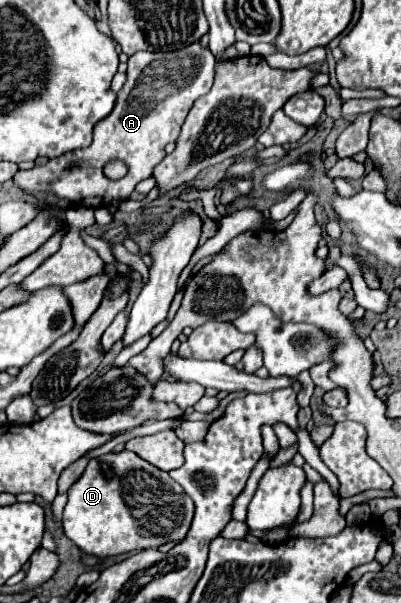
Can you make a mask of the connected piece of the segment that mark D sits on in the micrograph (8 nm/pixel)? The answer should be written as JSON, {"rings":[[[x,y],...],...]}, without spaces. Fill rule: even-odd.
{"rings":[[[106,453],[88,461],[80,479],[68,489],[68,503],[64,507],[64,533],[70,541],[74,541],[82,551],[96,557],[110,557],[128,551],[156,549],[162,543],[182,539],[194,517],[194,501],[184,493],[184,489],[172,481],[172,477],[138,457],[136,453]]]}

